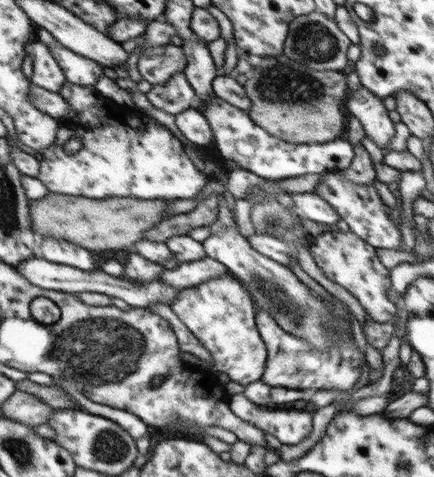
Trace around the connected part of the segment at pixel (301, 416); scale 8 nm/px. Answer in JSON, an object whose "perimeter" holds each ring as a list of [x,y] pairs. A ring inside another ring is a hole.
{"perimeter":[[[244,394],[228,396],[228,407],[236,417],[271,433],[284,445],[299,444],[313,430],[312,412],[304,410],[268,411],[252,404]]]}

